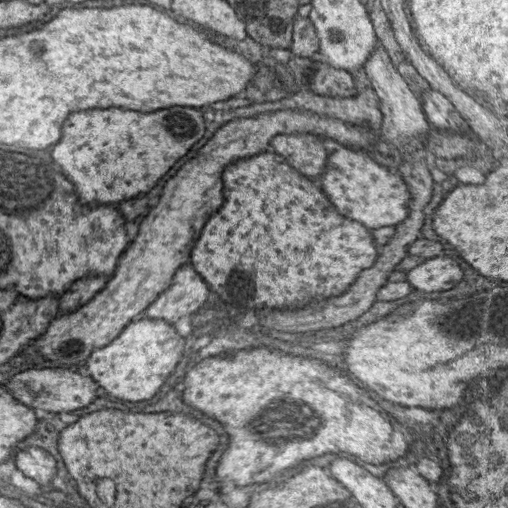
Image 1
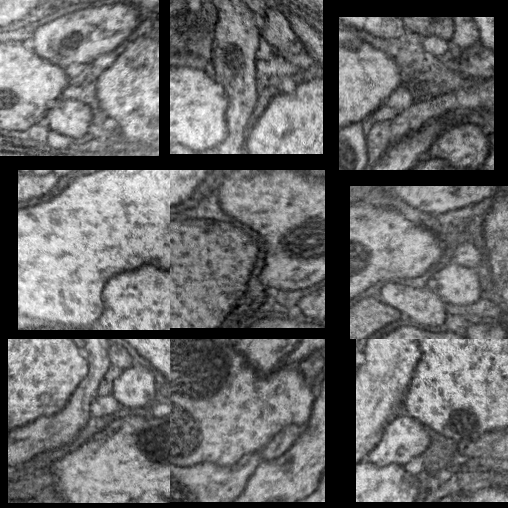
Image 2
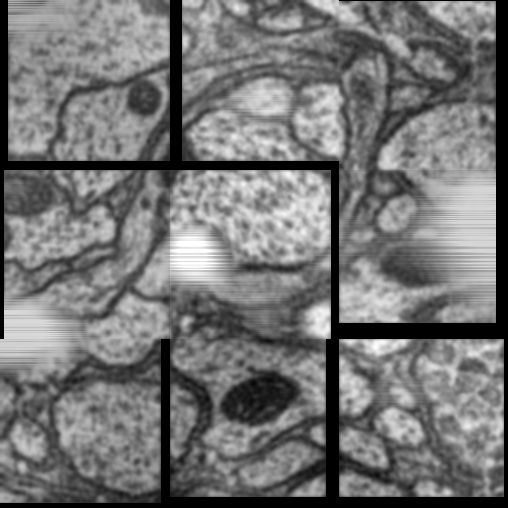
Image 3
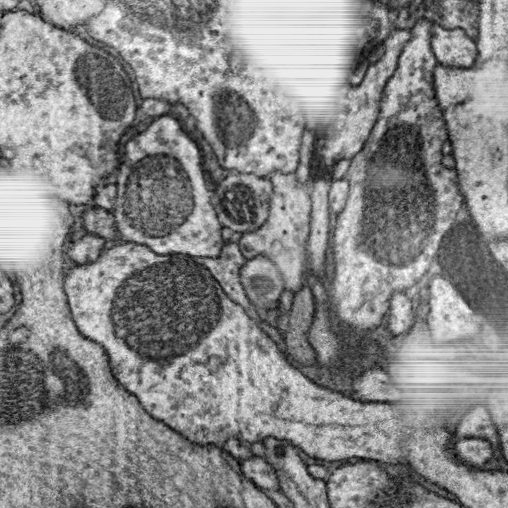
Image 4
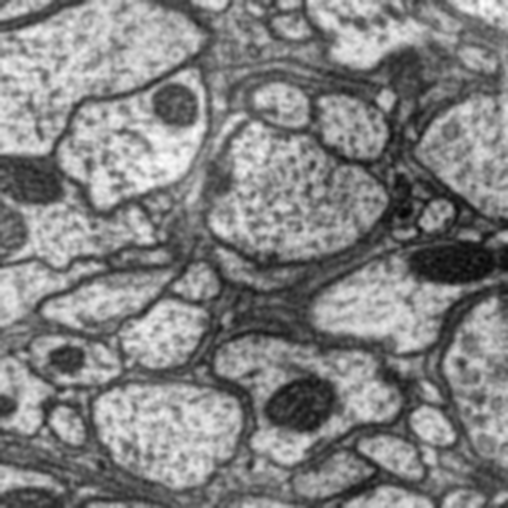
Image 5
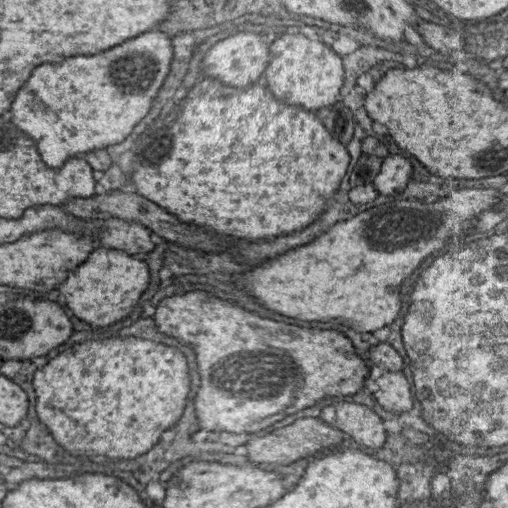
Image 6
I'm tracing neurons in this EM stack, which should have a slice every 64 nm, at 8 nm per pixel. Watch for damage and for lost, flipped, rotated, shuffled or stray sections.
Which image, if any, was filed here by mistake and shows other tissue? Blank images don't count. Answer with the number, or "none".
4

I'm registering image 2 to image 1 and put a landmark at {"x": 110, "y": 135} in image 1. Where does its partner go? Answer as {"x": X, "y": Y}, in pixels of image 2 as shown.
{"x": 144, "y": 303}

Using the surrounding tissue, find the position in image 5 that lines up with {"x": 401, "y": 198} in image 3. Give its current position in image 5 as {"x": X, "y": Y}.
{"x": 441, "y": 201}

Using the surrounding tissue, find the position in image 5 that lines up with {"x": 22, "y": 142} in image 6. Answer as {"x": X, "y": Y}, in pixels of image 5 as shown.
{"x": 65, "y": 190}

